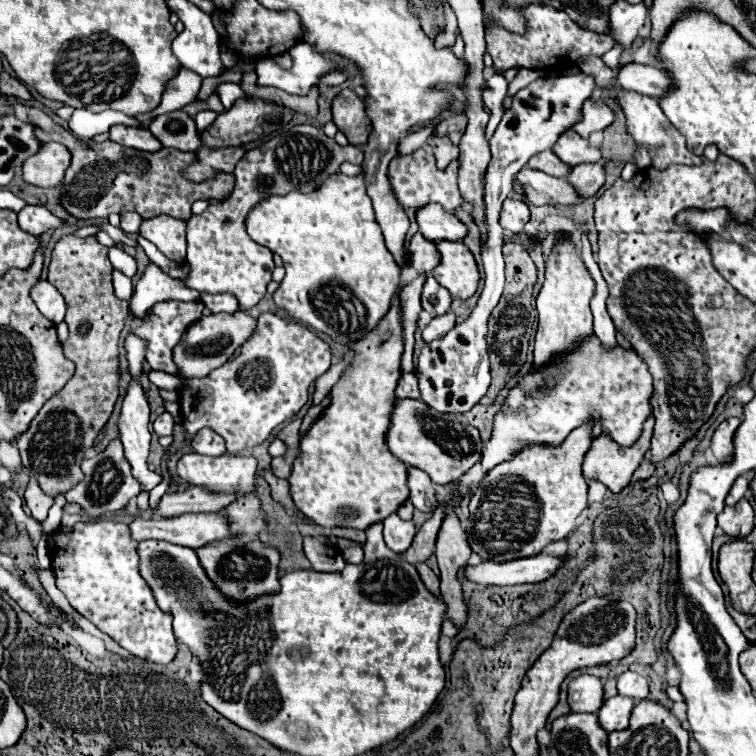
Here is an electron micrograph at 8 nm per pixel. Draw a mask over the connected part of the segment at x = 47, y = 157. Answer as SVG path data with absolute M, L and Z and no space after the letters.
M58 142L42 144L36 156L30 156L24 162L24 180L34 186L50 188L58 186L64 178L64 172L70 166L70 152Z

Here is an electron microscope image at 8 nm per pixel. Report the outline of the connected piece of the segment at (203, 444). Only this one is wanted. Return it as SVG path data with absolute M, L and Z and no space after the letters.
M210 428L200 430L200 432L192 438L192 448L194 448L196 452L206 454L206 456L220 456L220 454L226 454L224 438L218 436L216 432L212 432Z

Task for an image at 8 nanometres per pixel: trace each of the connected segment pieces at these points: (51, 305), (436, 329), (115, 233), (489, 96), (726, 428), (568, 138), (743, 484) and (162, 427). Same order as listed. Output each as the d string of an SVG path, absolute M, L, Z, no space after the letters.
M38 280L38 284L34 284L34 288L32 288L32 300L36 302L38 310L48 320L52 320L54 324L60 324L64 320L66 302L60 296L60 292L48 280Z
M446 312L446 314L442 314L442 316L432 318L432 322L422 330L424 342L432 342L432 340L444 336L444 332L448 332L448 330L454 328L454 324L456 324L454 312Z
M108 222L100 224L100 230L106 232L116 243L136 247L138 242L129 238L119 227L114 227Z
M492 74L488 80L488 92L484 92L484 104L486 108L490 110L490 120L486 126L485 136L487 140L490 140L493 133L504 114L504 108L502 108L502 102L506 98L506 90L508 90L508 82L504 80L504 76L500 74Z
M728 418L714 432L714 436L712 436L712 452L714 452L718 462L724 462L724 460L732 458L732 436L736 434L736 428L740 424L742 422L738 418Z
M574 130L564 132L560 136L560 140L554 144L552 150L568 166L576 166L576 164L582 164L582 162L600 162L602 160L600 148L592 146L588 140L578 136Z
M738 476L736 478L736 484L732 484L732 488L730 488L728 496L726 496L726 504L732 506L738 500L742 500L746 494L748 494L748 480L744 476Z
M164 412L162 416L158 416L154 420L154 434L156 436L172 436L172 428L174 428L174 418L168 412Z

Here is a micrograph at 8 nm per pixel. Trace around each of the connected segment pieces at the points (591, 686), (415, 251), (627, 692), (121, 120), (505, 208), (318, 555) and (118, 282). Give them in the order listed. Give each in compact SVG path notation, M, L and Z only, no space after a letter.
M582 674L568 686L568 704L574 712L598 712L604 702L604 686L600 678Z
M420 232L414 234L410 242L410 266L422 274L430 274L436 268L436 264L440 264L440 252L436 244L424 240Z
M624 672L622 676L618 676L618 692L622 696L630 696L630 698L638 698L638 700L648 698L648 694L650 694L646 678L636 672Z
M82 108L82 110L74 110L72 118L68 120L70 130L82 140L90 140L96 134L104 134L104 132L108 132L108 128L112 128L116 124L132 127L141 125L136 118L130 118L130 116L114 112L114 110L104 110L100 114L94 114L94 112Z
M508 198L502 204L502 212L500 212L500 226L518 234L522 232L522 228L526 226L526 222L530 220L530 210L528 204L520 198Z
M310 536L304 538L304 552L306 552L306 558L310 560L312 568L318 572L340 572L346 566L340 548L336 548L336 558L334 558L330 554L330 546L326 546Z
M114 272L114 292L120 300L130 300L132 296L132 280L128 276L124 276L122 272Z

